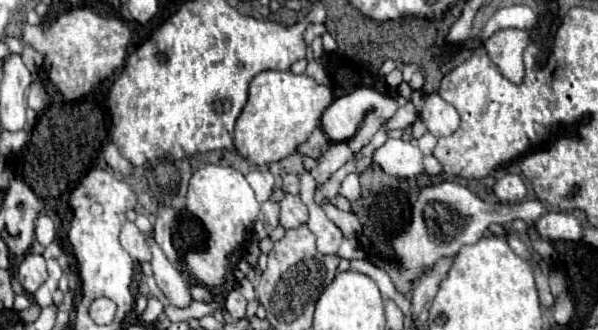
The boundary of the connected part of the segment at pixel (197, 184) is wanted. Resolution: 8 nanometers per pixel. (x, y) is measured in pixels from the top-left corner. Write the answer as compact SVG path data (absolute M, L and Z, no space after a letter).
M205 165L193 173L189 179L189 191L187 191L187 209L199 217L209 233L209 243L205 251L193 251L185 255L187 271L191 273L193 281L205 283L209 287L221 285L225 281L227 273L227 257L233 249L237 249L245 237L249 235L253 223L257 221L257 215L261 211L261 203L257 203L255 193L243 173L239 173L233 167L223 165Z

